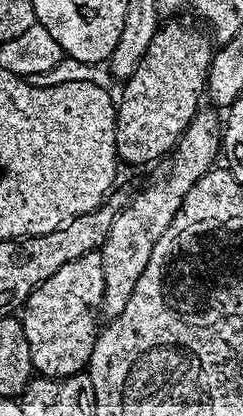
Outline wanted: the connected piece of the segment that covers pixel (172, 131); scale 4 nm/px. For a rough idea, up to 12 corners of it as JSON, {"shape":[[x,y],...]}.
{"shape":[[170,18],[121,85],[116,150],[161,161],[200,110],[216,51]]}

